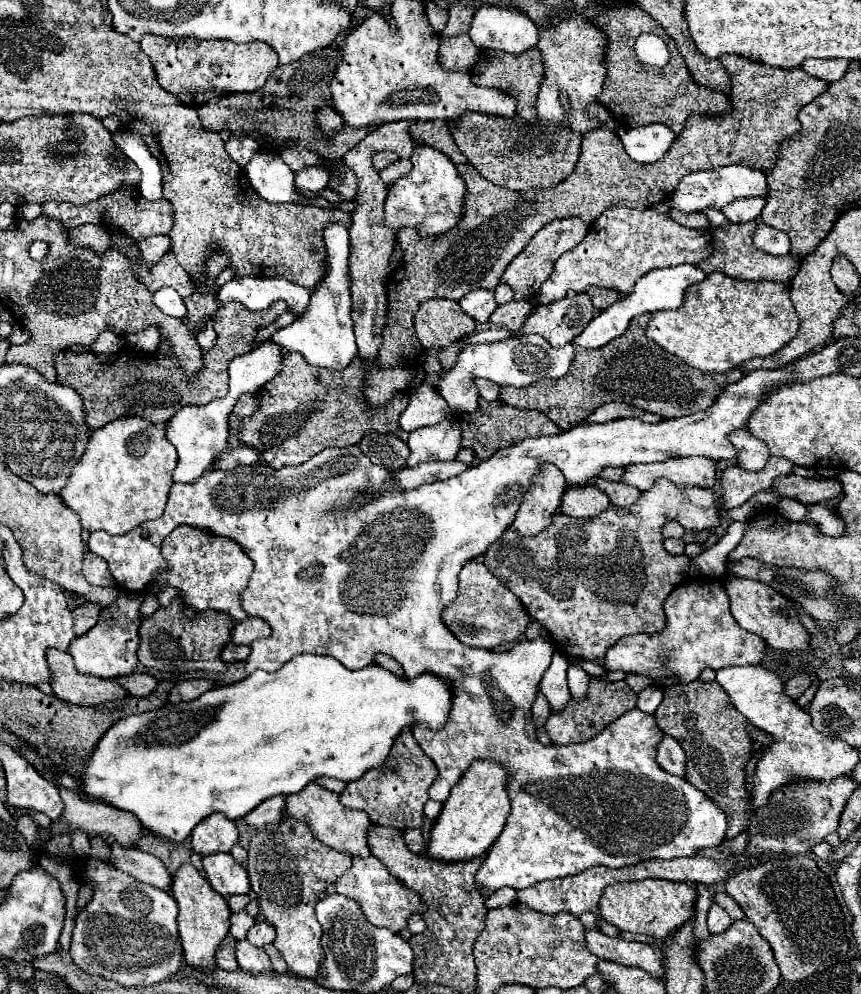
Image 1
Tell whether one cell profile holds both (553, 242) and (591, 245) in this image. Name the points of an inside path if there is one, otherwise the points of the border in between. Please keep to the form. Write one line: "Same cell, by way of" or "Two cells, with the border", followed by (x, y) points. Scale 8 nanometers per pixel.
Two cells, with the border (538, 295), (545, 281), (553, 273), (555, 263), (559, 260), (559, 257), (575, 249), (585, 239), (588, 233), (588, 226)

